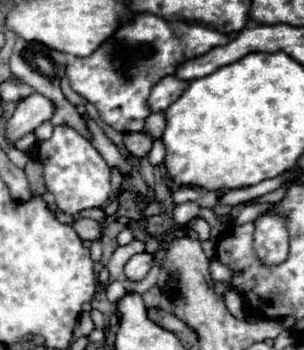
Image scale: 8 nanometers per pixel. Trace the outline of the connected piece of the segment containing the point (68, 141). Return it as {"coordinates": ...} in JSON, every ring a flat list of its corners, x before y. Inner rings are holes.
{"coordinates":[[56,126,48,140,36,142,36,160,44,166,46,190,54,196,60,212,76,214,88,208,100,208,110,200,110,166,100,152,80,132,68,126]]}

